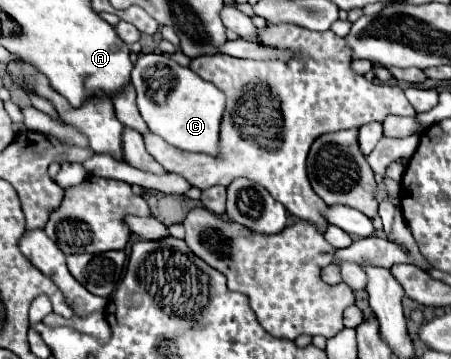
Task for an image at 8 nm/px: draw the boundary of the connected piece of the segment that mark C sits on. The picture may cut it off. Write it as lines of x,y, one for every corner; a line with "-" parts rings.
161,53
141,55
131,71
131,83
137,91
137,109
151,133
181,151
219,157
219,123
225,111
225,95
213,83

